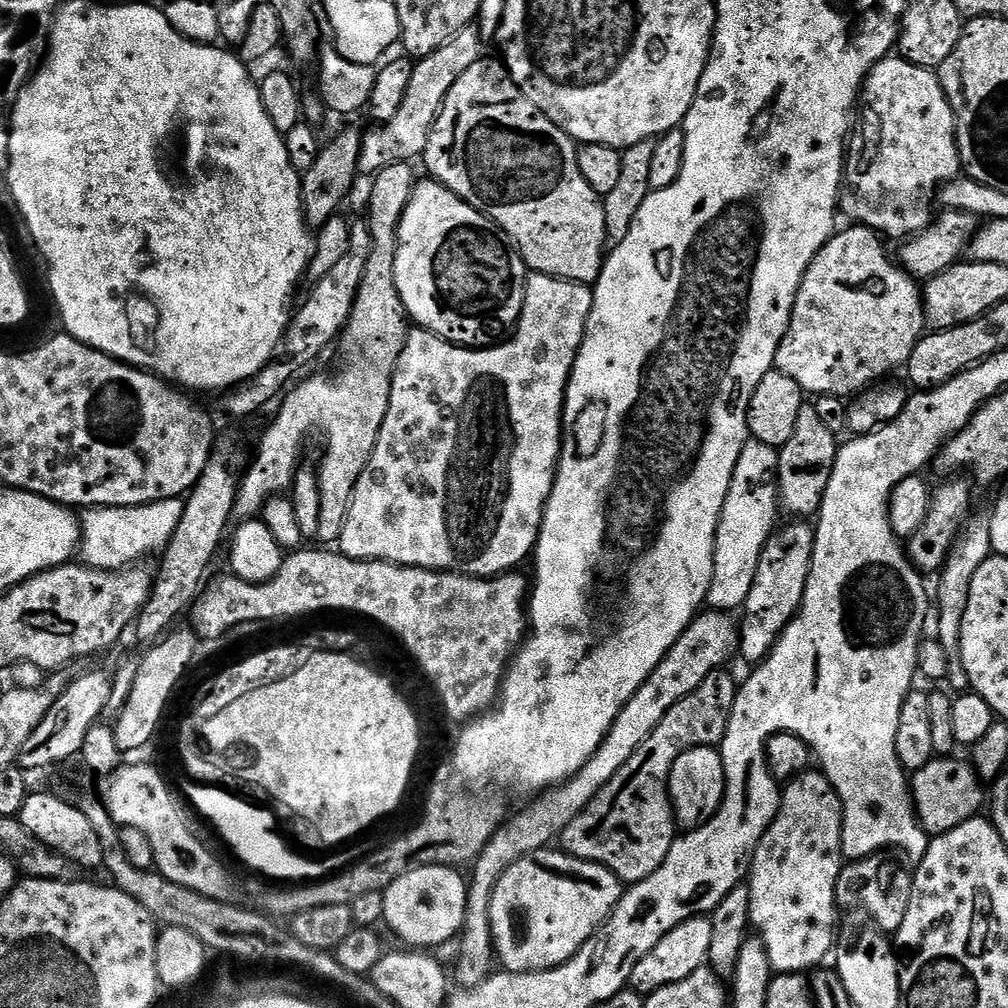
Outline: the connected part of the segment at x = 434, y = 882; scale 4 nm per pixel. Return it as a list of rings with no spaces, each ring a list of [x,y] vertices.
[[[451,865],[415,868],[396,879],[384,892],[383,921],[407,947],[428,950],[455,939],[463,931],[468,884],[459,872]]]

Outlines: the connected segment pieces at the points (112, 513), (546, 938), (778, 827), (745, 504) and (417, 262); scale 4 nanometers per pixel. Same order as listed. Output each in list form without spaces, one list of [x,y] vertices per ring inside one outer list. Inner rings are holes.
[[[159,500],[129,508],[89,508],[79,517],[78,556],[89,568],[118,572],[135,565],[147,552],[159,553],[168,545],[178,522],[182,522],[184,500]]]
[[[541,850],[514,862],[490,902],[495,955],[509,972],[544,972],[571,960],[612,915],[626,888],[603,864],[579,860],[563,850]]]
[[[807,770],[793,777],[783,785],[782,795],[780,812],[752,856],[750,881],[746,887],[750,890],[751,927],[761,932],[757,933],[764,941],[764,949],[768,952],[773,969],[777,973],[804,974],[819,969],[823,965],[820,963],[828,955],[833,955],[832,943],[836,940],[836,912],[838,913],[836,887],[840,869],[846,863],[842,850],[844,804],[823,771]]]
[[[749,439],[747,446],[742,450],[738,466],[734,468],[734,478],[730,482],[730,490],[726,494],[726,502],[722,506],[722,514],[718,522],[714,546],[714,578],[706,601],[709,609],[727,613],[731,613],[732,608],[743,609],[746,598],[750,594],[750,586],[754,586],[754,574],[758,574],[758,558],[778,524],[776,512],[778,513],[780,502],[779,474],[779,451],[757,440]]]
[[[424,178],[417,183],[416,188],[412,191],[410,202],[402,214],[402,222],[398,226],[398,242],[400,246],[396,249],[394,278],[404,308],[408,311],[409,317],[419,327],[425,328],[426,331],[432,332],[436,336],[441,336],[444,340],[449,340],[452,344],[459,344],[465,348],[491,348],[492,345],[501,343],[515,329],[520,320],[520,311],[524,305],[526,265],[512,241],[509,240],[508,235],[489,216],[483,216],[478,210],[474,210],[474,206],[470,206],[462,198],[455,196],[450,189],[439,184],[437,180]]]

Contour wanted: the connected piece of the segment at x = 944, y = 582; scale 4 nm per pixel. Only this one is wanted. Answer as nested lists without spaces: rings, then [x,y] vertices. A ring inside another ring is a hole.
[[[980,516],[963,529],[962,539],[948,555],[948,563],[939,573],[940,579],[940,633],[938,639],[946,652],[948,664],[952,670],[962,669],[962,618],[966,614],[966,602],[970,598],[970,582],[974,582],[974,573],[986,558],[993,555],[990,542],[990,519]]]

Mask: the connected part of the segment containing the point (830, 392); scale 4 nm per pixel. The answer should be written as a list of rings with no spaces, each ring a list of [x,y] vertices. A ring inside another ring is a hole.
[[[867,226],[848,228],[845,232],[840,230],[828,239],[826,246],[822,246],[822,250],[816,255],[814,262],[810,262],[810,266],[802,278],[802,286],[796,295],[794,310],[790,318],[790,326],[782,340],[782,346],[778,348],[774,365],[775,371],[786,374],[786,378],[794,378],[794,382],[798,382],[805,393],[815,394],[816,396],[855,397],[857,394],[865,391],[869,386],[891,377],[888,376],[891,372],[896,372],[899,368],[901,371],[907,365],[910,354],[914,354],[914,346],[918,343],[920,337],[925,335],[926,317],[924,314],[924,298],[921,285],[913,277],[909,276],[900,267],[899,263],[894,262],[893,257],[892,260],[888,257],[888,252],[884,249],[883,243],[885,244],[885,241]]]

